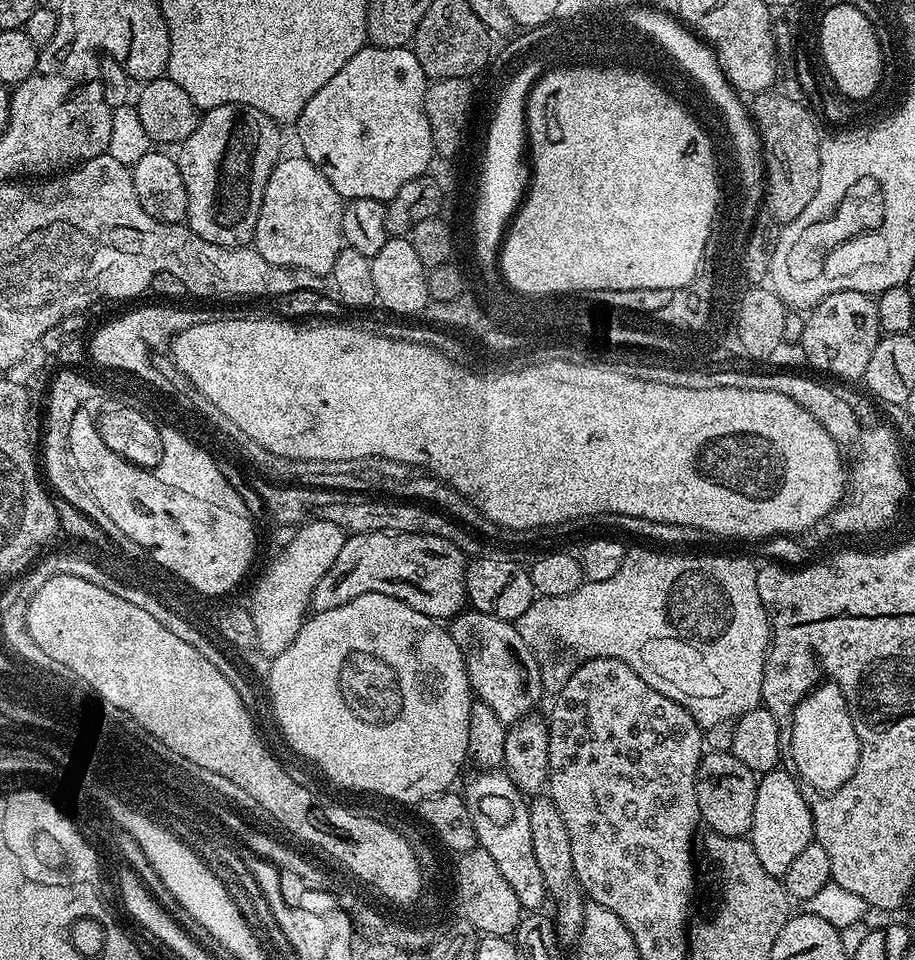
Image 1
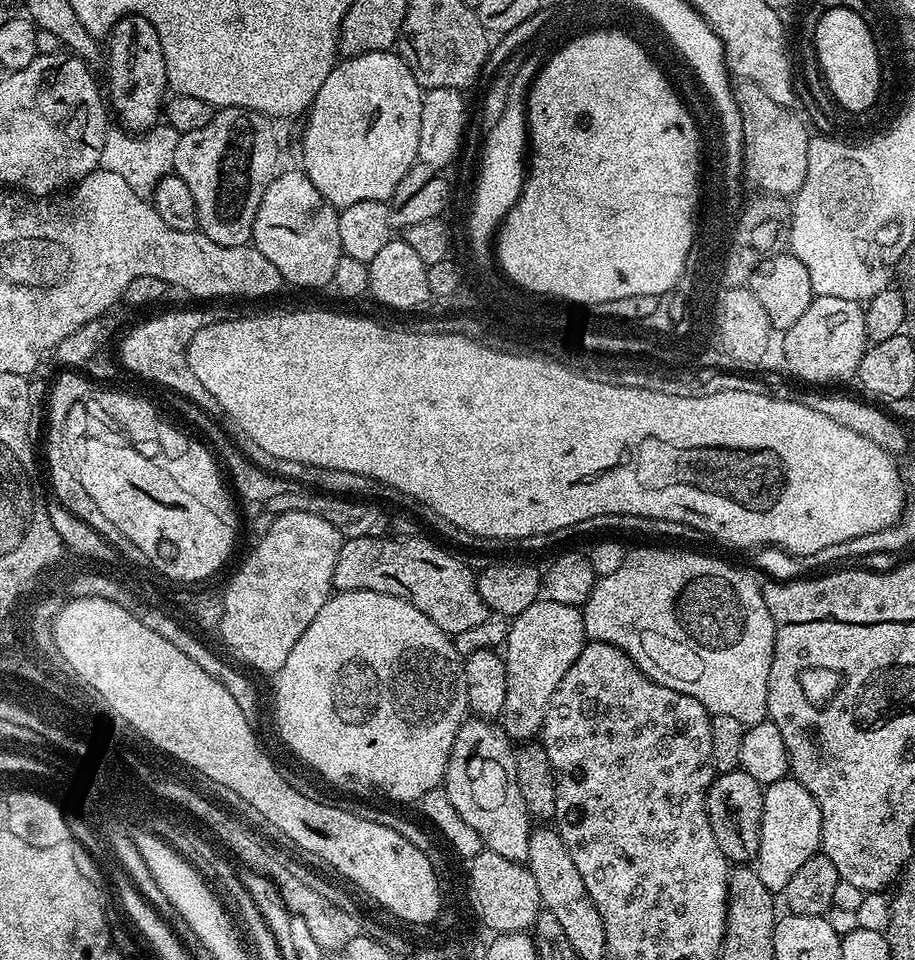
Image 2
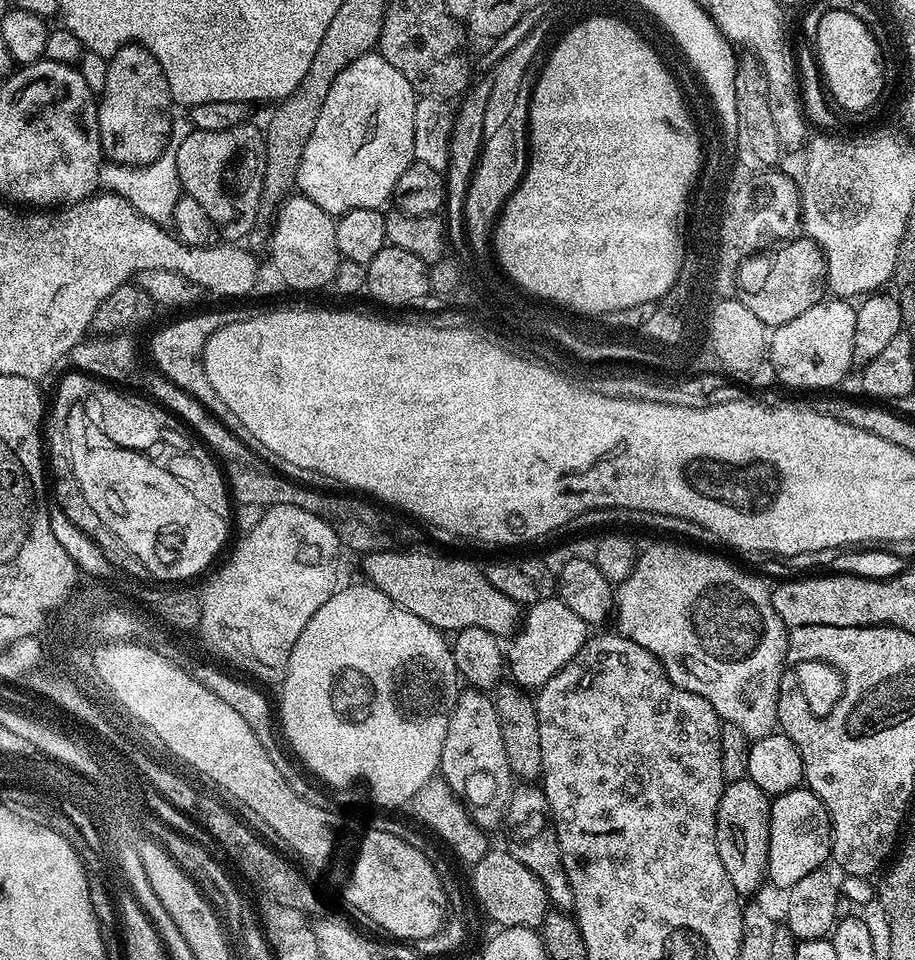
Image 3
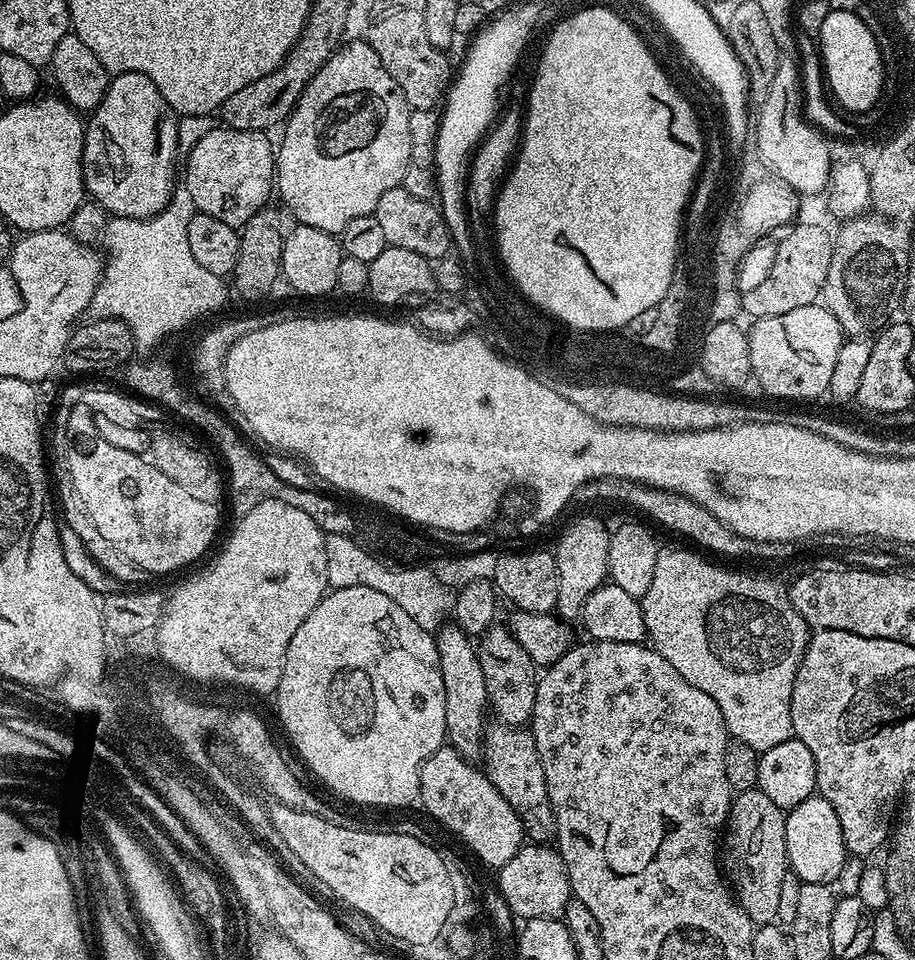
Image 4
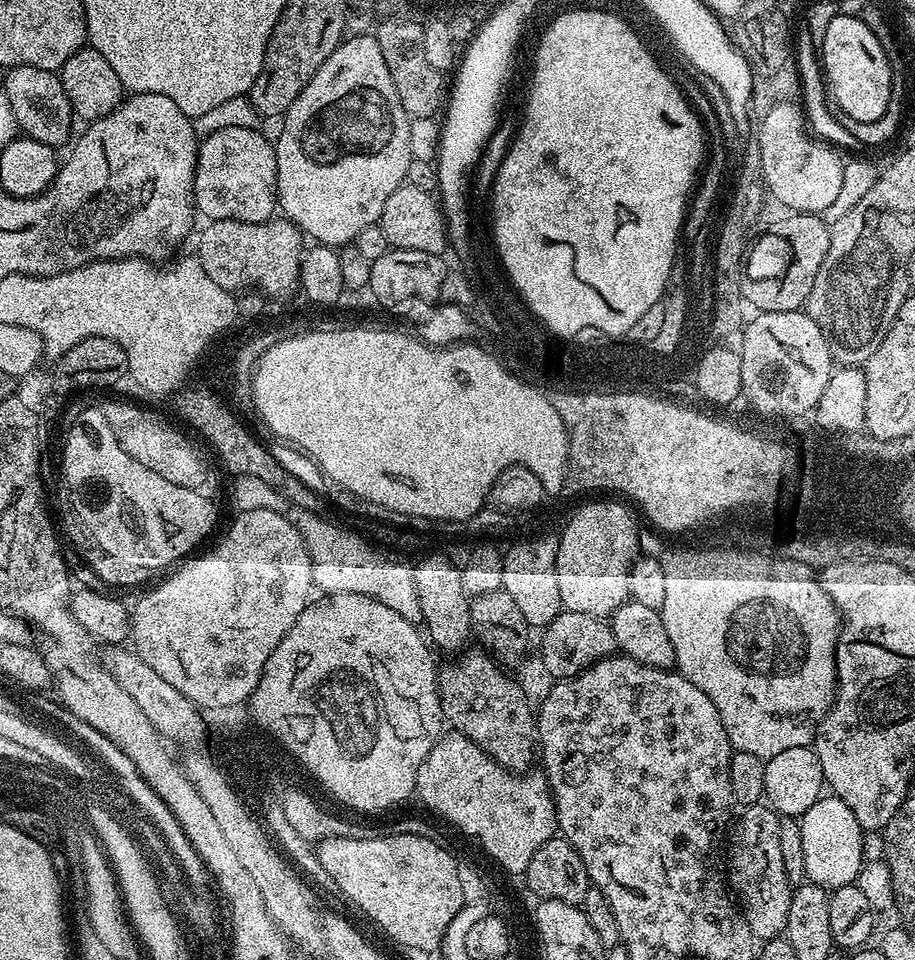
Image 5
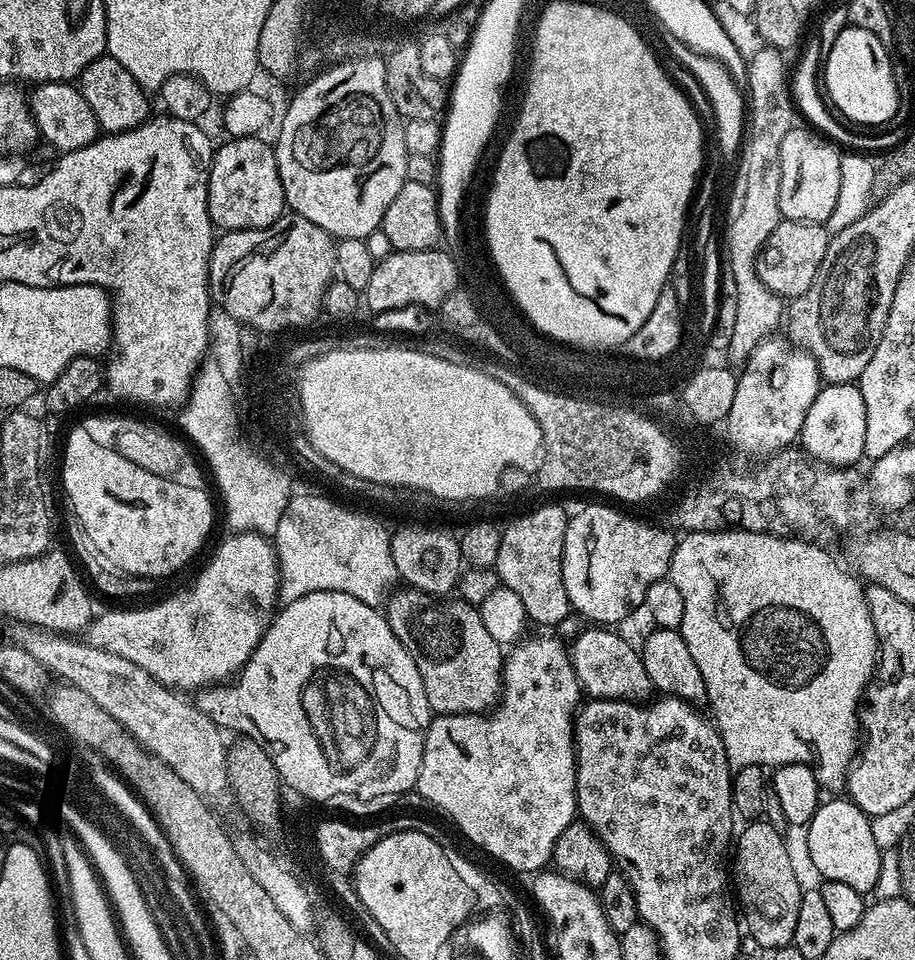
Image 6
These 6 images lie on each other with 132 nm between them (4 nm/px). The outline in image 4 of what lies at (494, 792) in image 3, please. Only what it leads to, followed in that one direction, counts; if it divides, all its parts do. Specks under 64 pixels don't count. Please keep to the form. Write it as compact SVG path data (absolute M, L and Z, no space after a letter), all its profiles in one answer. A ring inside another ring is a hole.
M445 623L435 633L435 637L438 646L438 662L442 670L442 686L446 686L447 743L465 758L479 757L486 731L484 711L487 713L490 708L486 681L480 665L480 653L474 647L470 637L457 628L455 623Z

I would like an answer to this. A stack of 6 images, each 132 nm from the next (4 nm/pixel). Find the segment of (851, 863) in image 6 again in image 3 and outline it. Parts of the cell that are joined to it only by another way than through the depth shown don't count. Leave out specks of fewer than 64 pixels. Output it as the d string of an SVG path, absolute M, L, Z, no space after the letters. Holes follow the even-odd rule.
M807 786L795 788L772 800L767 874L770 884L781 890L790 889L798 878L806 878L810 870L818 870L829 863L831 854L832 823L828 811Z

